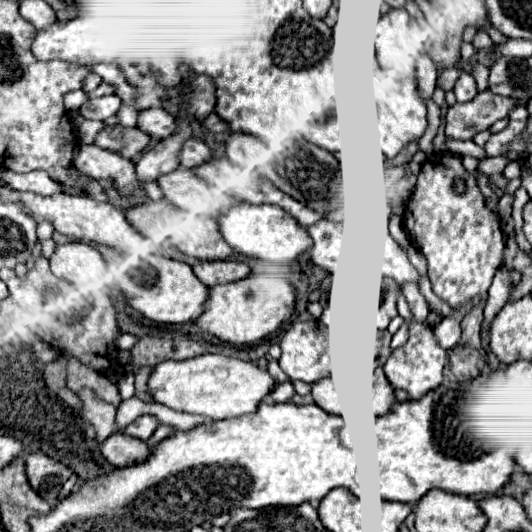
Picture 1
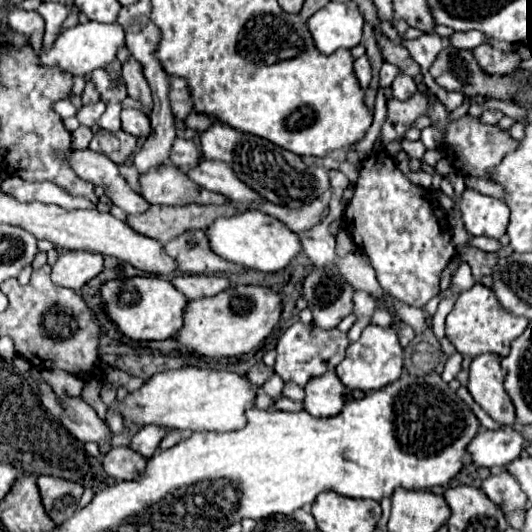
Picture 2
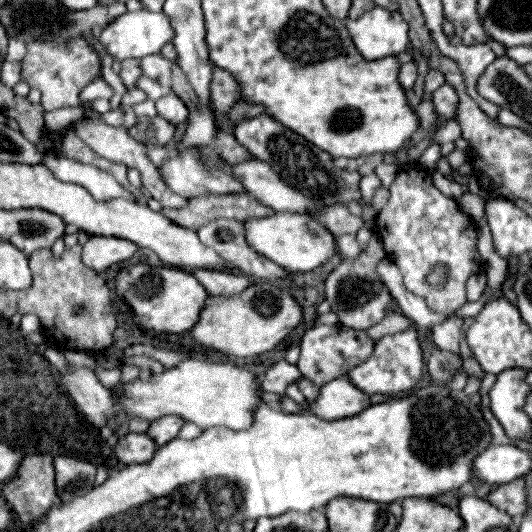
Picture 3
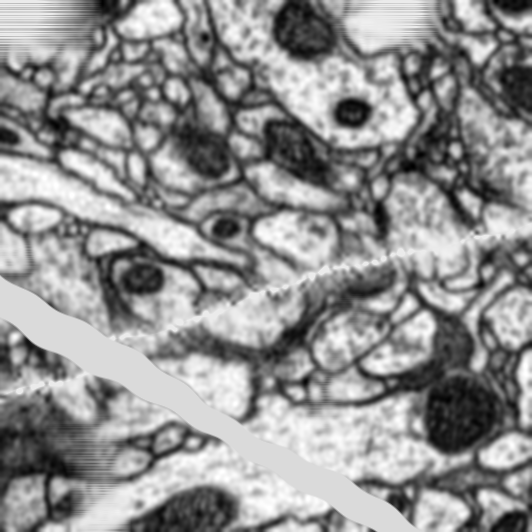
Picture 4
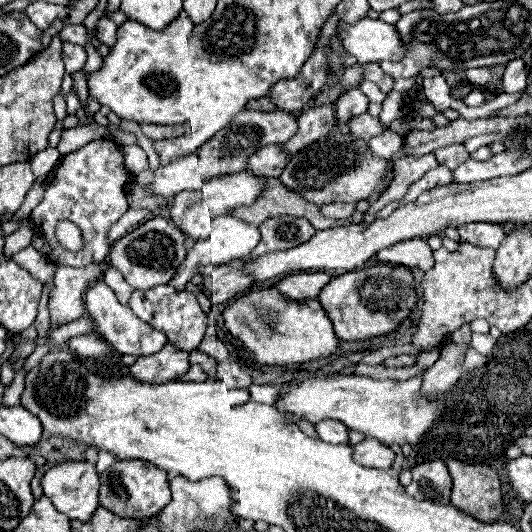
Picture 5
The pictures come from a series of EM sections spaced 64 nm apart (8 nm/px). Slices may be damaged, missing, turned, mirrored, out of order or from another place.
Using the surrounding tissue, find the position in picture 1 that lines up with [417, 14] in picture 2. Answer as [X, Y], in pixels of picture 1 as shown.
[481, 19]

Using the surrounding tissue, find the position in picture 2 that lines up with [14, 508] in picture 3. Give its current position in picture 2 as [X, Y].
[4, 529]

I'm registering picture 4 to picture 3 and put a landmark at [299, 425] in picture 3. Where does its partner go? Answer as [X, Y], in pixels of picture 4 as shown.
[312, 413]

